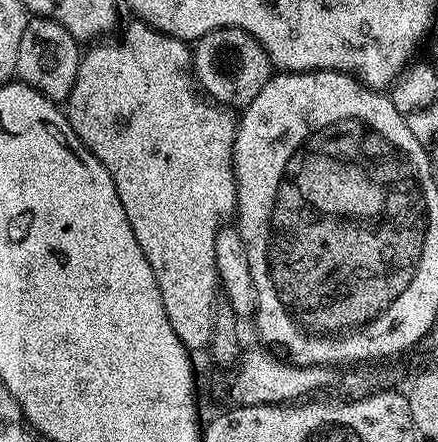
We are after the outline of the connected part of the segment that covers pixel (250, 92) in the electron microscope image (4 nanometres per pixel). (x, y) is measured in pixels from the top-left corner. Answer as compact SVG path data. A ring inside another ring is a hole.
M213 29L200 37L203 38L193 45L193 76L198 86L210 100L235 111L242 110L250 101L257 99L261 87L265 87L273 75L273 66L266 51L243 29Z

